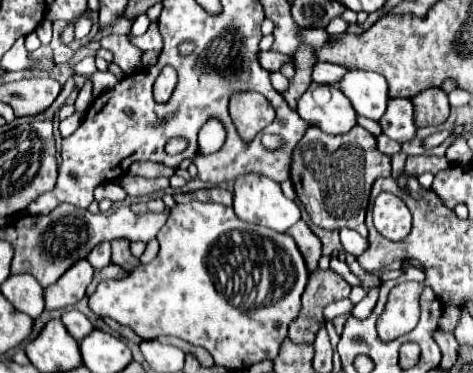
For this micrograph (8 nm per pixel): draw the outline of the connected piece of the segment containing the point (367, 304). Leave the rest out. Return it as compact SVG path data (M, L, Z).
M378 283L376 287L372 287L372 289L366 293L366 297L364 297L356 307L354 307L352 315L354 315L354 317L358 317L358 319L368 317L368 315L372 313L372 309L374 309L376 301L378 301L378 291L380 291L380 283Z

